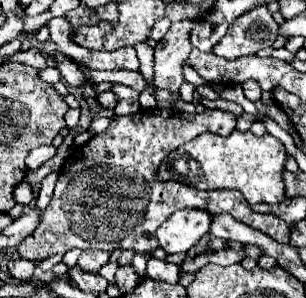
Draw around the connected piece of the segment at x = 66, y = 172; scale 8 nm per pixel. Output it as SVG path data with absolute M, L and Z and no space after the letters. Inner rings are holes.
M170 108L140 110L132 116L112 116L110 126L70 152L60 168L60 178L54 188L54 196L48 208L42 212L42 224L18 246L18 254L26 260L44 260L52 254L64 254L72 248L80 250L134 250L152 258L158 248L156 230L162 226L172 212L182 208L206 208L210 214L230 214L236 220L272 236L278 242L290 240L290 226L278 216L254 212L240 192L234 190L196 190L174 180L158 180L158 164L166 156L210 130L222 136L236 128L236 116L224 110L208 110L204 114L182 114ZM78 208L78 216L74 216Z

